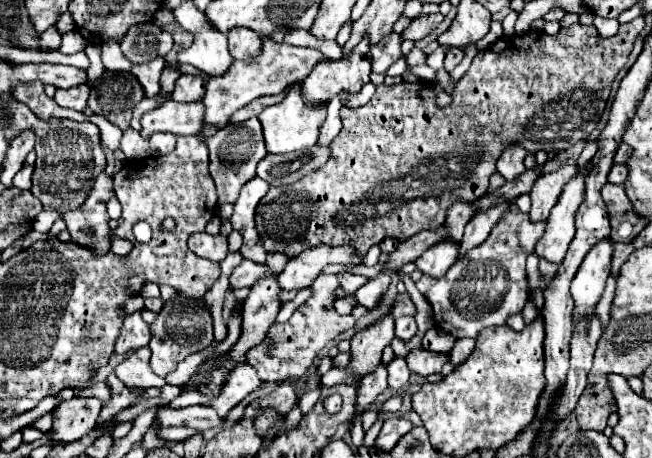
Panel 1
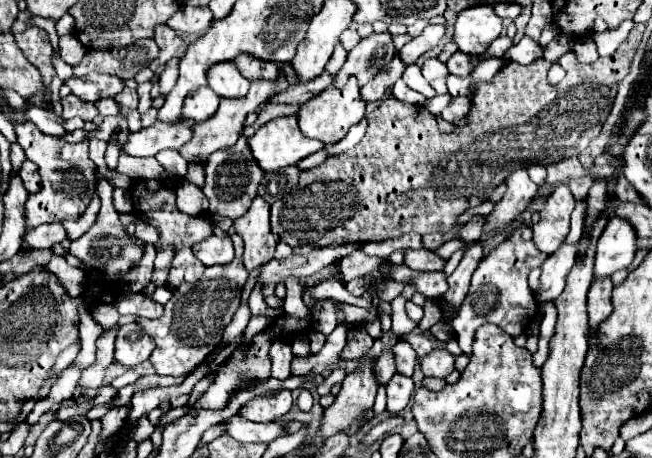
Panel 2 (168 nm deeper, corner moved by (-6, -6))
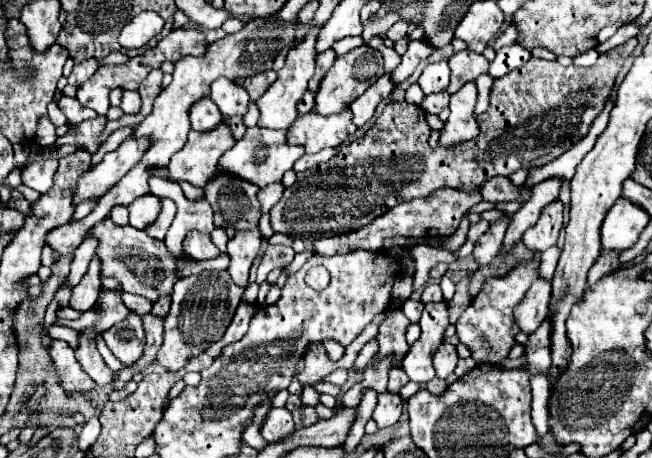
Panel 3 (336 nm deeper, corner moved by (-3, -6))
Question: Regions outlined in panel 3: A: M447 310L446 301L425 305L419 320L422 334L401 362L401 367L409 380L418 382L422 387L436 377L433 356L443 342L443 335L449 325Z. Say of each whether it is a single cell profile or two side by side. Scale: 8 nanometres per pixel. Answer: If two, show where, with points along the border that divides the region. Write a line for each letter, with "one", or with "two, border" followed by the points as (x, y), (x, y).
A: one

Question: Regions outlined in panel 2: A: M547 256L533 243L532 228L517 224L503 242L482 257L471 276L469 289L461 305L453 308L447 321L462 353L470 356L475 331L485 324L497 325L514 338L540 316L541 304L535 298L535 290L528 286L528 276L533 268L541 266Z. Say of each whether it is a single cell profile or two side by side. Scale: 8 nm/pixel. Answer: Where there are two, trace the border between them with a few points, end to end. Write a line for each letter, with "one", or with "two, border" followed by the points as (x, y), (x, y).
A: one

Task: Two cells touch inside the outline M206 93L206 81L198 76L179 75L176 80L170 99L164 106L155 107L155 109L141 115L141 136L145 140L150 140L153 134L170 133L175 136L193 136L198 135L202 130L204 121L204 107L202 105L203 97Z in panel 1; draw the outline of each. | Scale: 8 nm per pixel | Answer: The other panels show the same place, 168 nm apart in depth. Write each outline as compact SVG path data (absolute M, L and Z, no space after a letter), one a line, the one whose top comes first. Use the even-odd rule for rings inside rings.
M179 75L170 99L182 103L200 102L206 93L206 81L198 76Z
M169 99L164 106L141 115L141 136L150 140L153 134L170 133L175 136L198 135L204 121L202 101L193 103L177 102Z

